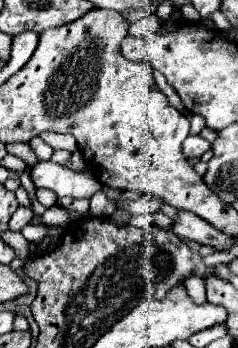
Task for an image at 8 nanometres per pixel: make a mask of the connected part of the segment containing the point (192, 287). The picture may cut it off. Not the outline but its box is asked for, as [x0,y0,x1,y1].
[184,276,207,304]

